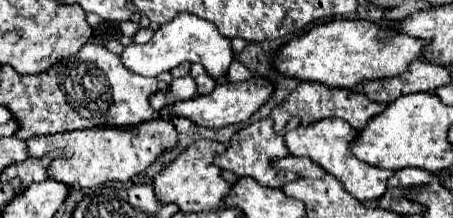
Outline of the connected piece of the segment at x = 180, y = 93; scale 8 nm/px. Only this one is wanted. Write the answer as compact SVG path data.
M179 77L179 79L173 79L169 89L165 91L159 91L157 95L153 95L151 101L151 107L161 113L161 109L169 107L169 105L175 105L177 101L185 101L185 99L193 99L197 95L197 83L193 77Z

